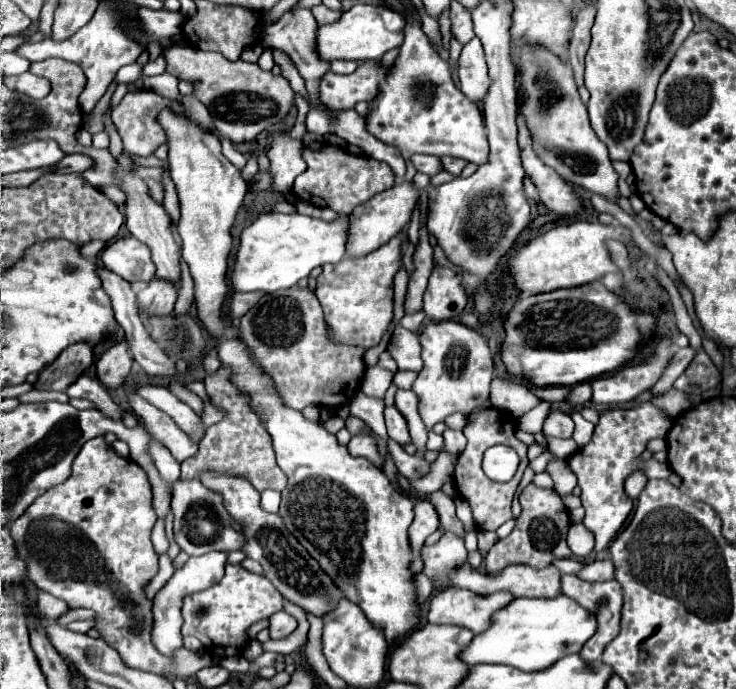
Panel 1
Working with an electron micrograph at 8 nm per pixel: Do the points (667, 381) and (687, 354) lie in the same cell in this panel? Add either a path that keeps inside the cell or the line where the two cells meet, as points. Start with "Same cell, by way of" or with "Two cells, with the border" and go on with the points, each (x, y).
Same cell, by way of (678, 367)

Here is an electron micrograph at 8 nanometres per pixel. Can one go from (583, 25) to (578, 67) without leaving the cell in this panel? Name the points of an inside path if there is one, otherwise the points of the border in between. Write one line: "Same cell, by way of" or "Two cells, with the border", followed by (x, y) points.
Same cell, by way of (574, 59)

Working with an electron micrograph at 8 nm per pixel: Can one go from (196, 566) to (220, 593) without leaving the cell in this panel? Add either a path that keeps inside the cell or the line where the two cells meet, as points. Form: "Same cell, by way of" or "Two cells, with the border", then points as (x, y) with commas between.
Two cells, with the border (183, 637), (180, 631), (182, 626), (182, 613), (180, 611), (182, 610), (183, 598), (218, 584), (223, 579), (225, 566), (228, 563)

